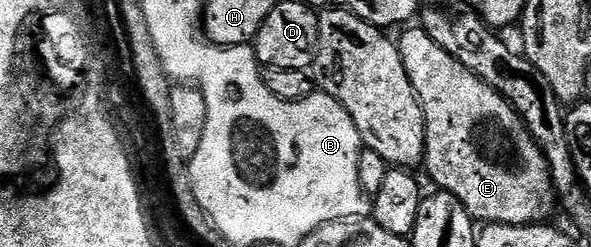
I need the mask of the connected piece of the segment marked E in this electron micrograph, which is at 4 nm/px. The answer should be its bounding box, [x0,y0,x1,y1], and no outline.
[396,25,555,229]

